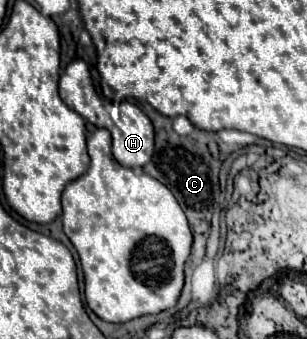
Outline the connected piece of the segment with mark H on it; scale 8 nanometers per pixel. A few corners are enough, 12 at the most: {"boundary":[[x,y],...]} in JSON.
{"boundary":[[83,60],[65,68],[59,96],[109,130],[113,158],[141,168],[155,154],[151,120],[95,92]]}

